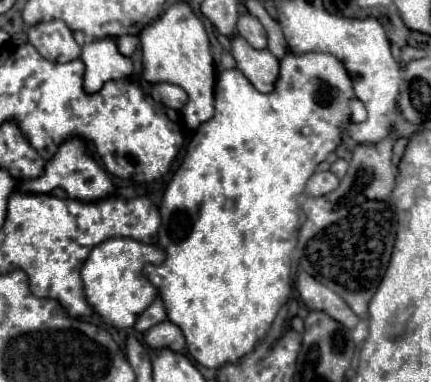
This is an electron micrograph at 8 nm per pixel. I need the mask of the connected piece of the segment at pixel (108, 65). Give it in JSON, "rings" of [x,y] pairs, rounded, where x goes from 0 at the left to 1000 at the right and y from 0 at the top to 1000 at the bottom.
{"rings":[[[262,99],[216,105],[188,126],[188,157],[197,168],[197,236],[225,241],[248,209],[299,204],[309,194],[309,162],[281,141]]]}

